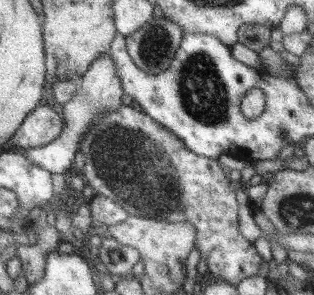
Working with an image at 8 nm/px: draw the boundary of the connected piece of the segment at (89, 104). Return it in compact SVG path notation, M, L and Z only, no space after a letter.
M109 54L101 55L78 80L76 95L67 103L58 105L66 119L66 127L63 128L62 135L41 147L24 149L27 159L49 173L67 175L72 172L74 157L80 151L79 146L82 143L83 134L97 118L111 110L116 110L122 104L121 97L124 92L119 69L116 68L114 59Z

